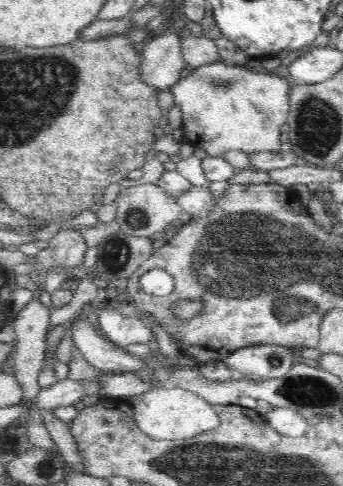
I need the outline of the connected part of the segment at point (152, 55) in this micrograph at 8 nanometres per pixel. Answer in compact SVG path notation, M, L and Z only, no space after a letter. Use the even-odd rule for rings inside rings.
M169 26L157 36L148 37L138 67L147 86L165 90L180 79L180 70L188 67L180 49L181 38L179 32Z

